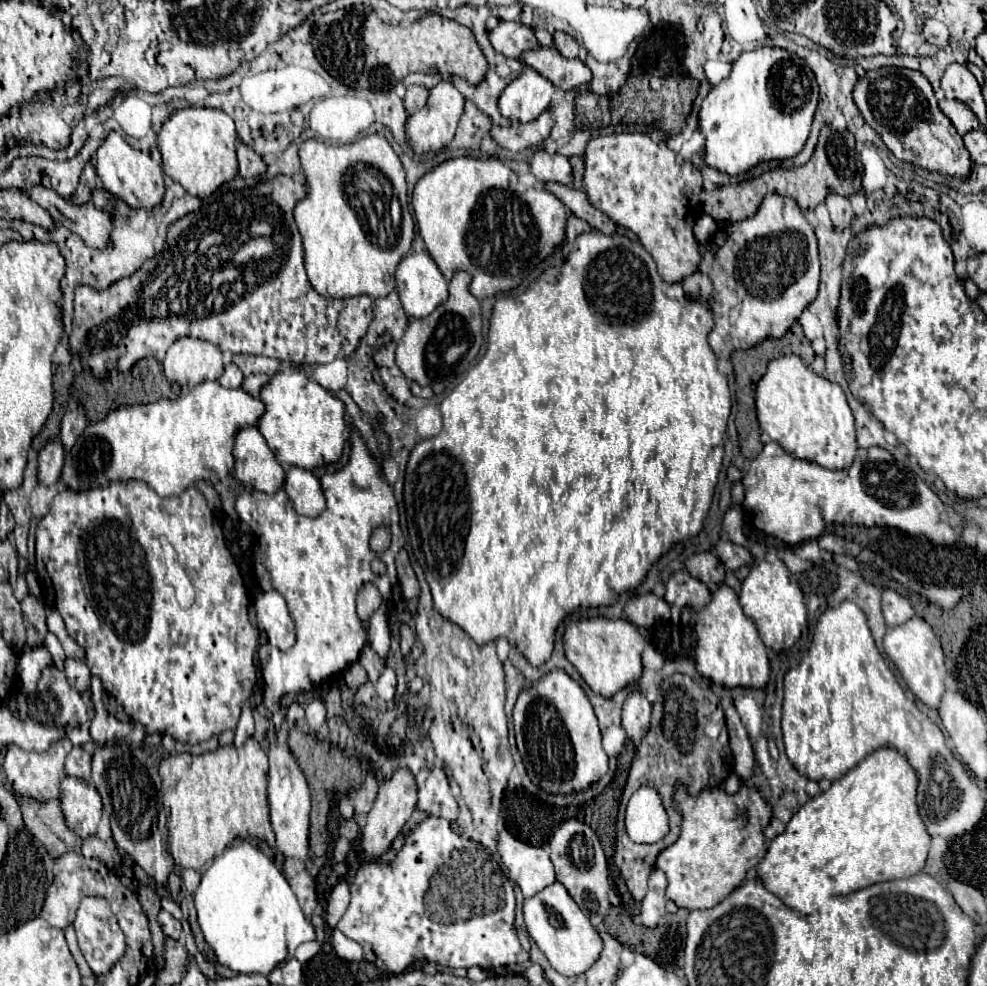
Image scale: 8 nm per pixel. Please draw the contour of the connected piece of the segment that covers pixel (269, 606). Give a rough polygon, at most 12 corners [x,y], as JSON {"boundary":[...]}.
{"boundary":[[278,591],[256,601],[258,625],[286,651],[296,641],[294,619]]}

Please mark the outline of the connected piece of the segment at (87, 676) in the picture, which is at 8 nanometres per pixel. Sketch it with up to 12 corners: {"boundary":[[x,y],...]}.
{"boundary":[[66,658],[64,673],[76,691],[90,687],[84,661]]}

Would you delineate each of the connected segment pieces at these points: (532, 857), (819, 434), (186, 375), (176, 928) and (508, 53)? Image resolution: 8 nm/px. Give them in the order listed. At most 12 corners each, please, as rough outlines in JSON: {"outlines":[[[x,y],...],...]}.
{"outlines":[[[508,831],[498,851],[526,899],[556,883],[546,849]],[[796,355],[756,387],[760,429],[826,469],[858,451],[842,387]],[[194,337],[174,341],[162,365],[184,387],[224,373],[222,351]],[[168,911],[158,913],[158,923],[162,931],[180,939],[182,925]],[[500,21],[488,37],[504,57],[538,47],[534,29]]]}

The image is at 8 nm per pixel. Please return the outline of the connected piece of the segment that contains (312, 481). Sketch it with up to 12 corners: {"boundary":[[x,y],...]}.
{"boundary":[[286,469],[284,491],[300,515],[326,507],[320,481],[306,469]]}

